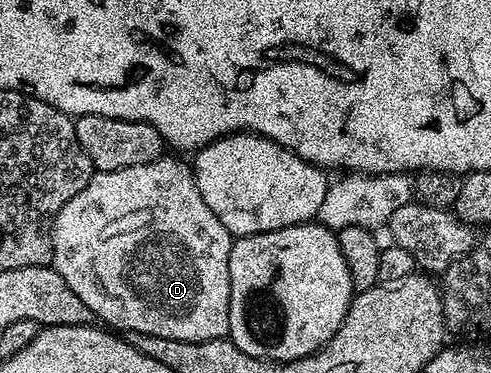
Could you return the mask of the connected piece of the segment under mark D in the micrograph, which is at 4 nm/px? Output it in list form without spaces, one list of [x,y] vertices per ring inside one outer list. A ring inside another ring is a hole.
[[[170,154],[158,160],[142,164],[118,168],[112,172],[95,172],[81,190],[81,194],[73,194],[65,206],[55,215],[51,222],[51,237],[53,238],[53,254],[51,264],[55,272],[65,278],[65,286],[93,310],[95,320],[102,322],[108,329],[118,330],[126,334],[153,334],[157,338],[177,338],[181,342],[205,342],[206,340],[221,340],[229,333],[229,254],[233,237],[229,229],[205,206],[205,198],[201,198],[201,190],[197,190],[195,174],[190,163],[182,164],[174,160]]]

